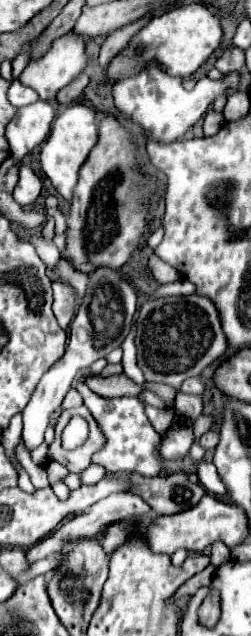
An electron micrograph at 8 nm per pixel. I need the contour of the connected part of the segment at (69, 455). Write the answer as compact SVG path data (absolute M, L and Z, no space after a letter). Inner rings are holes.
M80 406L80 408L72 408L72 410L66 410L62 412L62 418L58 420L56 424L56 440L54 444L50 446L50 452L48 456L52 460L58 460L60 464L64 464L70 472L82 472L84 468L90 466L90 458L96 450L100 450L100 446L104 444L104 436L100 434L100 428L96 426L92 414L88 412L86 406ZM74 414L80 414L80 416L86 416L86 422L88 422L88 440L80 446L80 448L74 448L74 450L64 450L62 444L60 444L60 434L62 434L62 428L68 424L68 420L74 416Z

